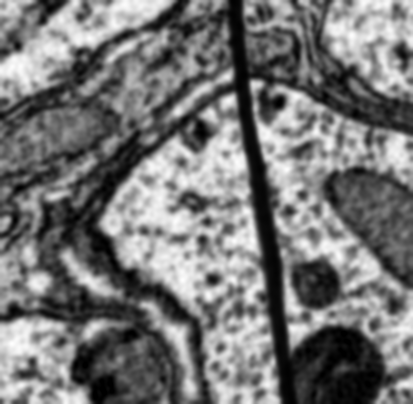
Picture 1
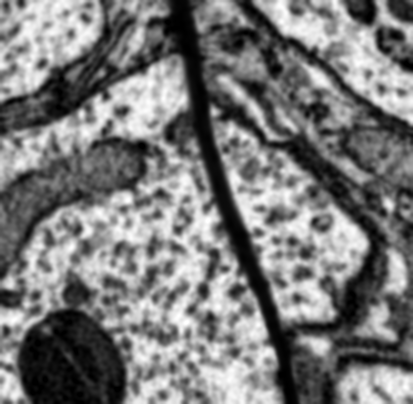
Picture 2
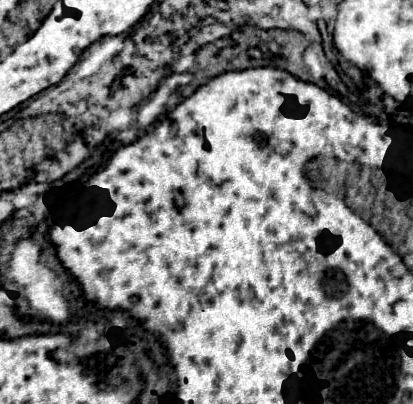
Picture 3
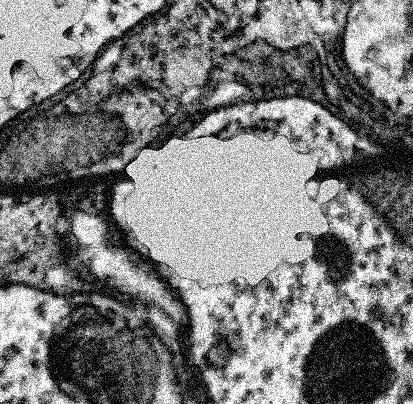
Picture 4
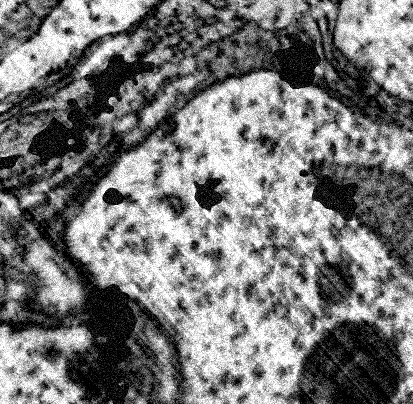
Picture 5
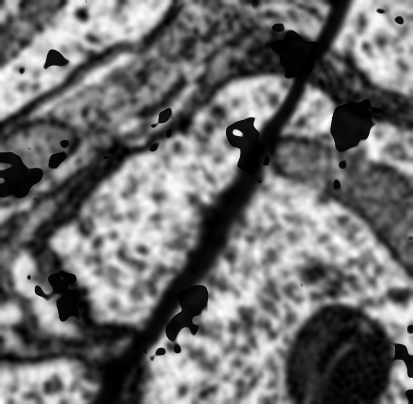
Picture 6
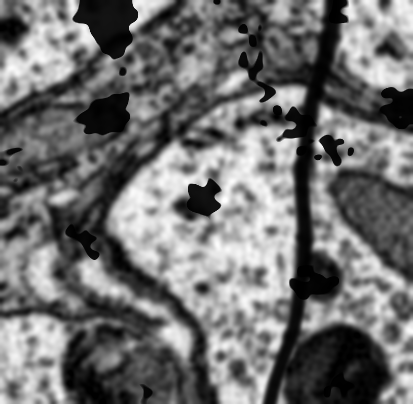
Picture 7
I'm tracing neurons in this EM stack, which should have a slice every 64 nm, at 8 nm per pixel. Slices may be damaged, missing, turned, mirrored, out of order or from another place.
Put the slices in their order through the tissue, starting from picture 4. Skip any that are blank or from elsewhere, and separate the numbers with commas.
4, 7, 1, 5, 3, 6, 2

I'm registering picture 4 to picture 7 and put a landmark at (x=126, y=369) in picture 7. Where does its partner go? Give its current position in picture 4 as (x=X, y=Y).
(x=112, y=354)

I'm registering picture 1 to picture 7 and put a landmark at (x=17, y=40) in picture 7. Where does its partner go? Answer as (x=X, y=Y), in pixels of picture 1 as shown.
(x=18, y=38)

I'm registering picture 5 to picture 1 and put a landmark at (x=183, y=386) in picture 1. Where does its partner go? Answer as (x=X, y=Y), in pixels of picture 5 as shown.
(x=168, y=388)

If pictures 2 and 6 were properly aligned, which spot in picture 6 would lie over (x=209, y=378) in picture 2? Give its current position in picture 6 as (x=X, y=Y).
(x=200, y=372)

